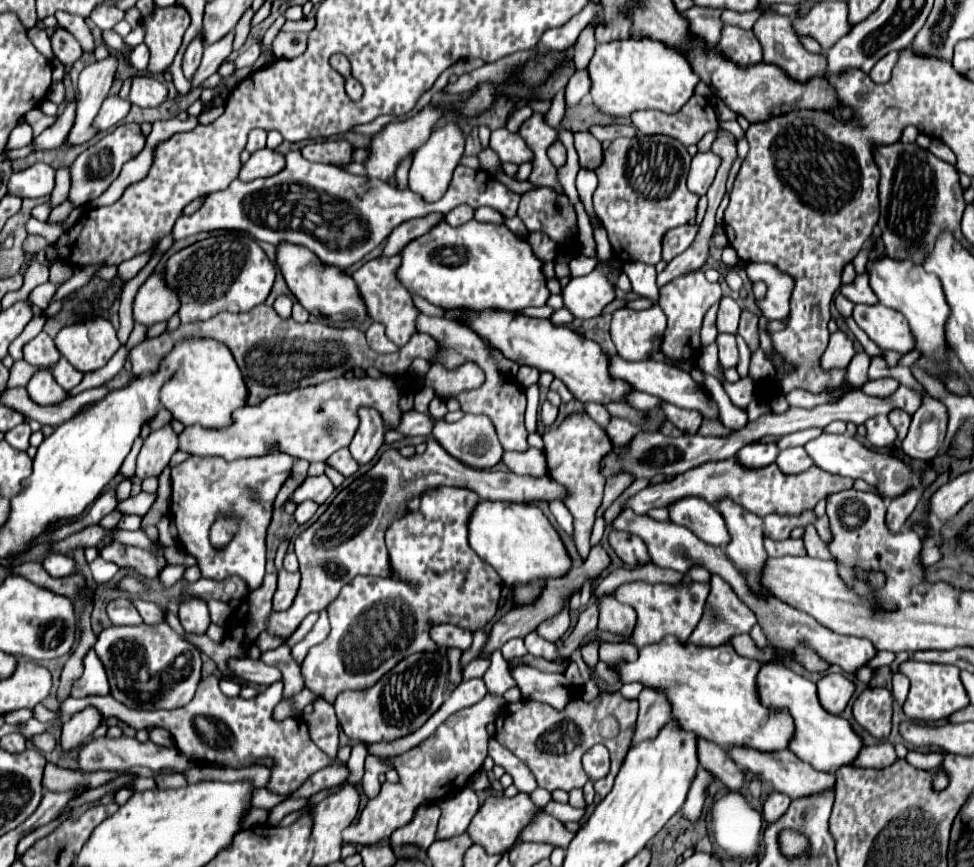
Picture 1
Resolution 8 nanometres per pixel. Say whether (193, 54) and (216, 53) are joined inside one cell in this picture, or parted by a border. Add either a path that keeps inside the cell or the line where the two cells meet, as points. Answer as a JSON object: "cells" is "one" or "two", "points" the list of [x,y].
{"cells":"two","points":[[191,82],[194,80],[194,75],[198,72],[198,67],[200,66],[203,57],[204,46]]}

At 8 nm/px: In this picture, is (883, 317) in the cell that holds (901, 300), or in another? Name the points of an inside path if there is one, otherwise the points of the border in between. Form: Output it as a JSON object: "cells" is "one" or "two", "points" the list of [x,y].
{"cells":"two","points":[[879,302],[882,305],[885,305],[886,307],[899,311],[907,319],[910,329],[913,331],[914,337],[916,338],[915,349]]}

